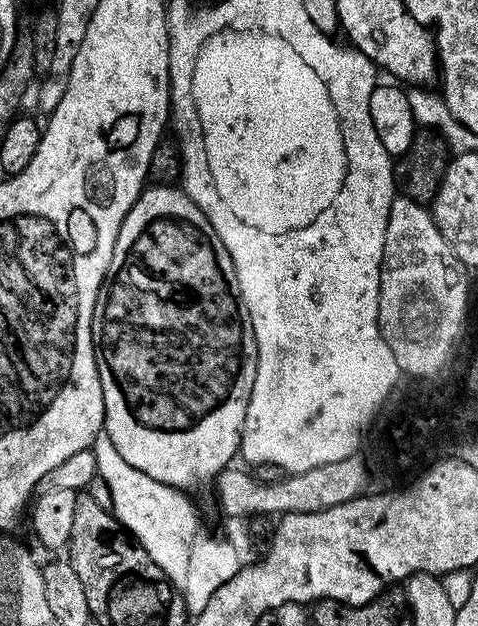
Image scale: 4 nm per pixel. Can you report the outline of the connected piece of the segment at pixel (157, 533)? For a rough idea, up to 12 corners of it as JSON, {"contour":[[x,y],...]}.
{"contour":[[107,433],[91,449],[112,513],[173,585],[199,530],[186,495],[131,468]]}

